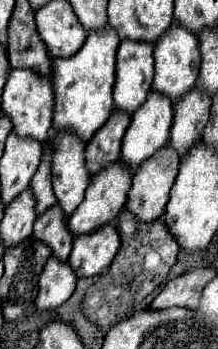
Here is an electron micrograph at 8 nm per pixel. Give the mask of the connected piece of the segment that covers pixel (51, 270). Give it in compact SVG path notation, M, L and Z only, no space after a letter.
M50 258L44 266L44 272L40 274L38 286L40 290L36 298L36 308L54 312L72 296L76 288L76 276L68 264L62 264L56 258Z

